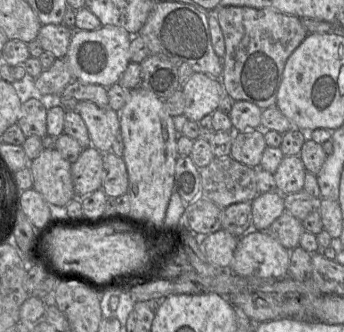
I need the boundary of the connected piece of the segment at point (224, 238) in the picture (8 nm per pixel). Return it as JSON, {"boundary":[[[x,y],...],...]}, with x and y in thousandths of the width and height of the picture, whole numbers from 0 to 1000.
{"boundary":[[[640,690],[596,714],[584,714],[581,747],[613,795],[666,807],[677,786],[692,726],[695,714],[651,690]]]}

